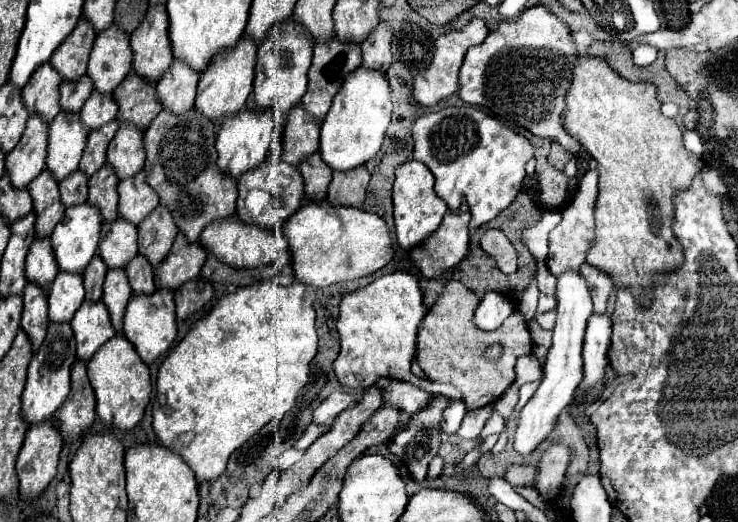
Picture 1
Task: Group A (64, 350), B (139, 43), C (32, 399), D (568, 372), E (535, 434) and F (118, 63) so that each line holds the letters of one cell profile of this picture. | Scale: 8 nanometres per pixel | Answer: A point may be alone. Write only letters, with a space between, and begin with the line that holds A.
A C
B
D E
F

